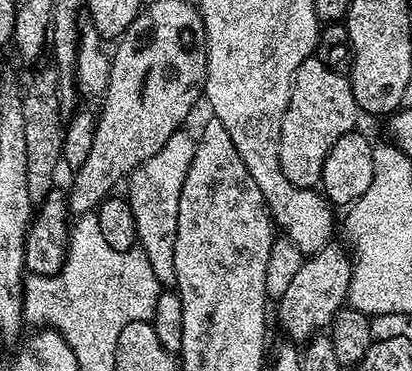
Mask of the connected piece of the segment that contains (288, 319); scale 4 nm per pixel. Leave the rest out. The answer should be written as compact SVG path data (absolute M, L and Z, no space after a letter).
M331 243L303 260L288 291L277 302L278 321L294 343L306 343L315 333L325 330L330 320L347 304L350 276L354 273L351 254L345 244Z

